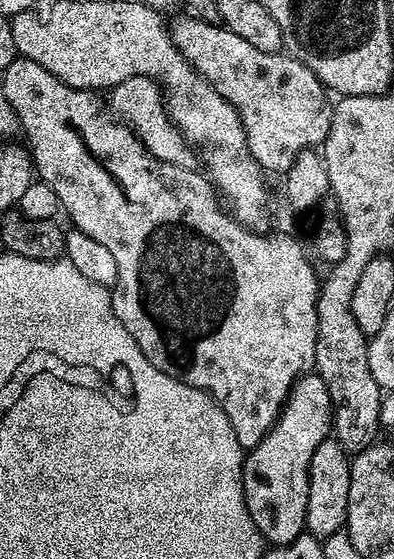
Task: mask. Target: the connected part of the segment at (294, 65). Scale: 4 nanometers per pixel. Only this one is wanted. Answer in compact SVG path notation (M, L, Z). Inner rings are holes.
M196 16L181 17L172 19L169 35L173 37L173 43L177 45L182 56L192 64L193 69L203 75L215 88L215 92L219 92L219 96L223 96L223 100L230 102L239 112L245 129L245 149L248 154L259 163L262 171L270 175L288 175L291 164L295 164L297 157L307 149L320 147L331 128L331 98L315 76L315 72L311 72L311 68L304 66L298 58L294 58L288 52L272 54L247 44L243 36L235 36L235 32L231 32L224 24L204 22Z

